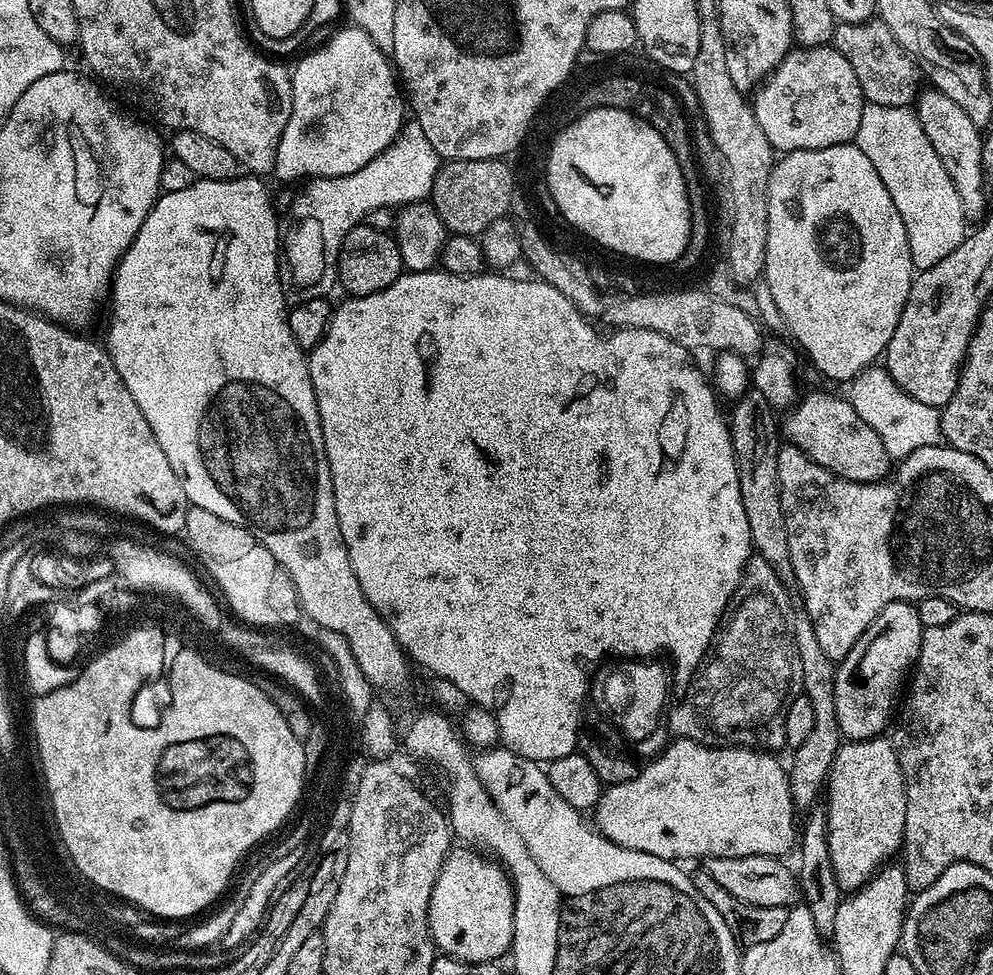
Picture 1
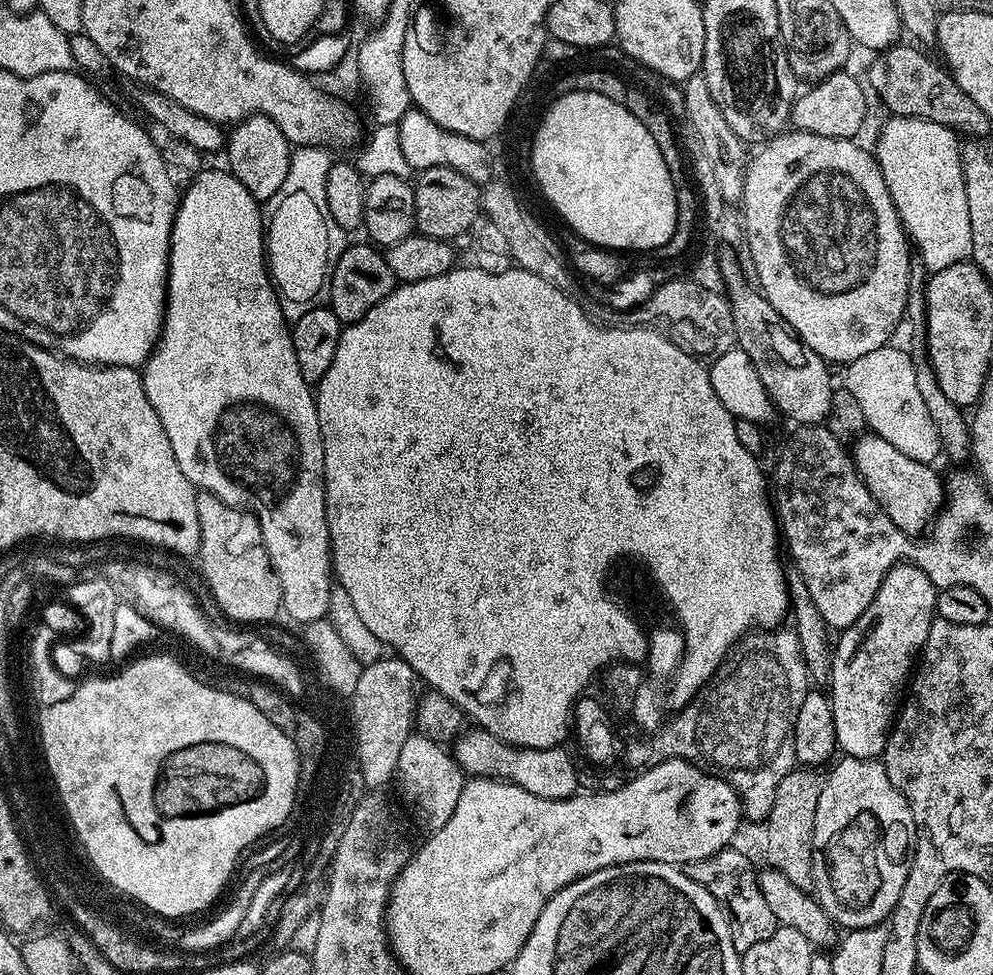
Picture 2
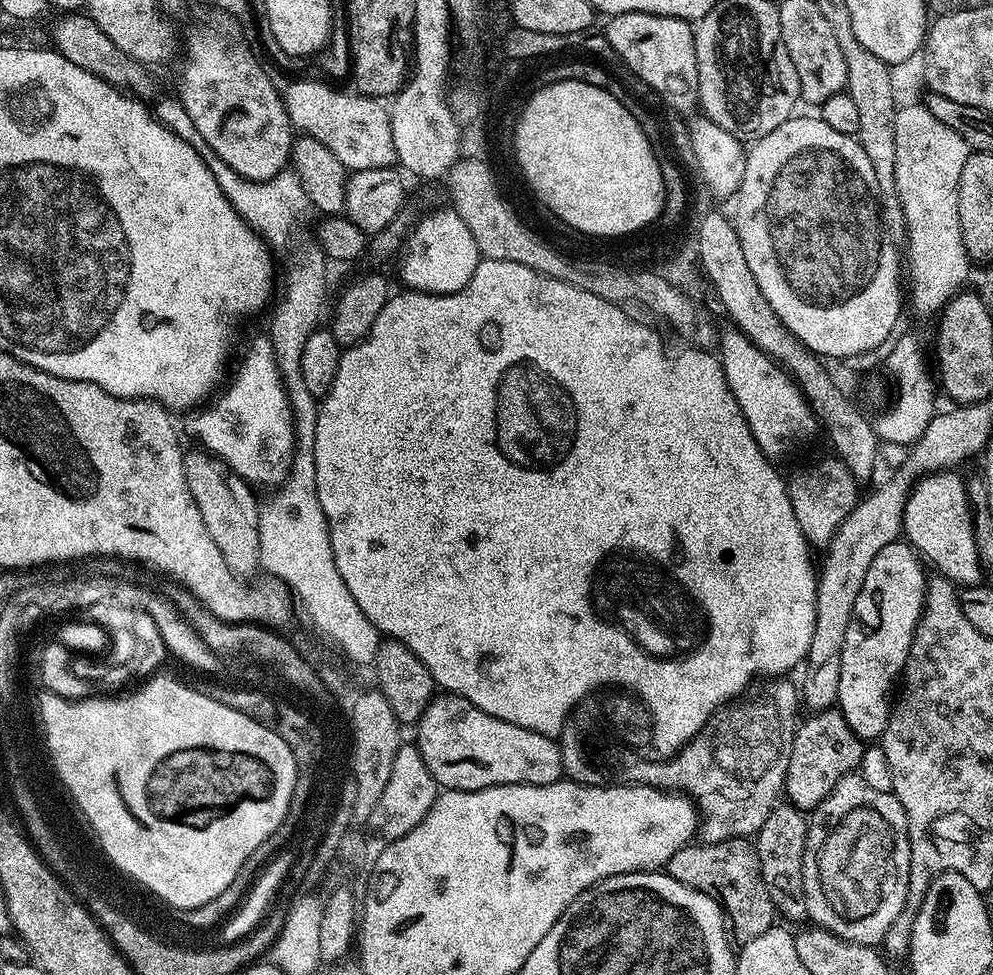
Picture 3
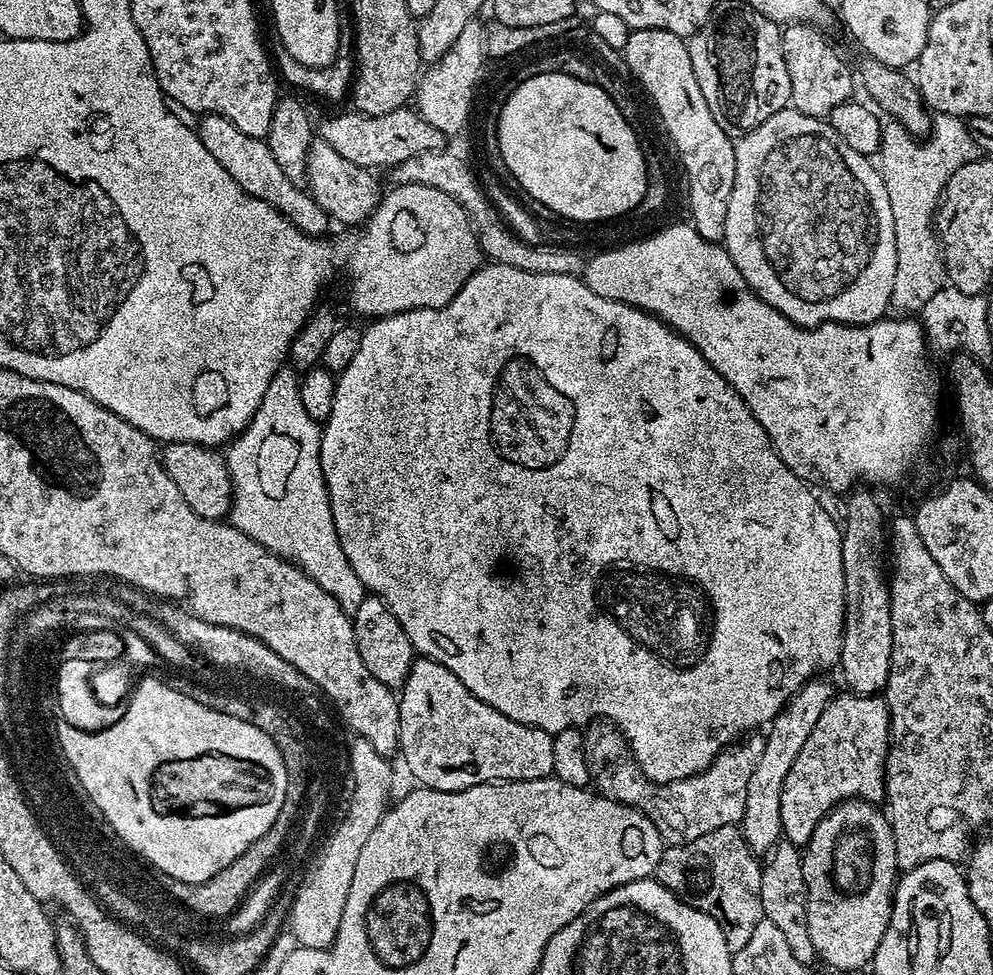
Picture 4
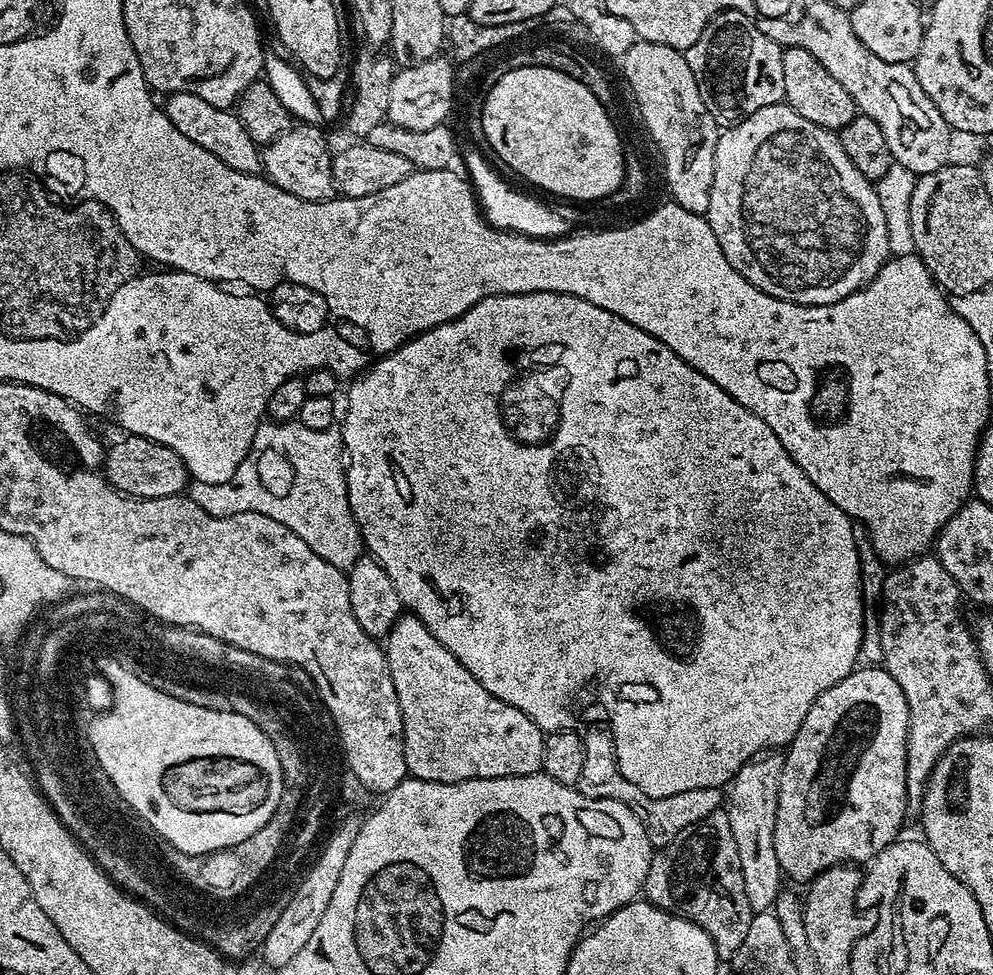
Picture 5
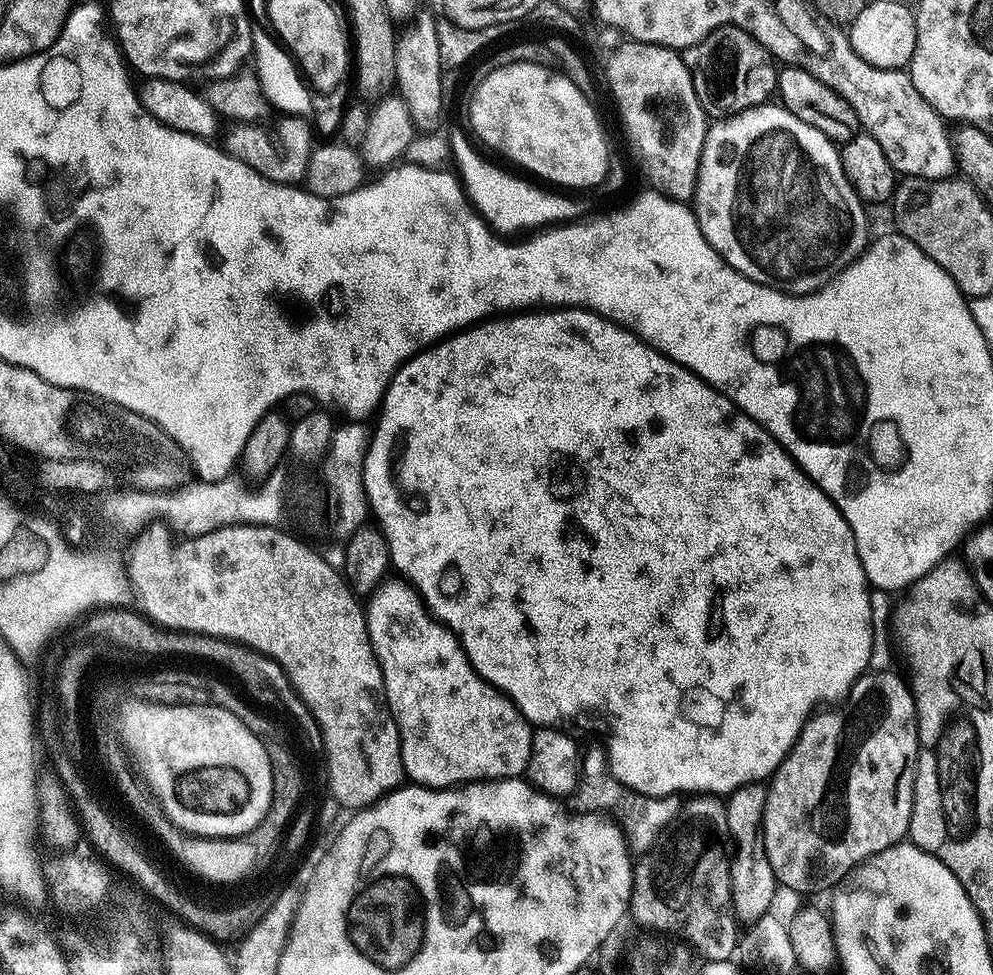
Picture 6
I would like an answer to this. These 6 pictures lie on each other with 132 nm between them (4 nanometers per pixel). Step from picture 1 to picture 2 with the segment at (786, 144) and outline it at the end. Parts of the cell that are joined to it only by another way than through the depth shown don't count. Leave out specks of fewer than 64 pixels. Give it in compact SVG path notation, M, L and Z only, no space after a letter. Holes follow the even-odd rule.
M841 70L830 74L825 80L819 80L816 84L805 87L792 101L791 127L839 140L859 137L859 132L864 128L864 119L868 116L869 96L865 85L861 81L860 84L848 70Z

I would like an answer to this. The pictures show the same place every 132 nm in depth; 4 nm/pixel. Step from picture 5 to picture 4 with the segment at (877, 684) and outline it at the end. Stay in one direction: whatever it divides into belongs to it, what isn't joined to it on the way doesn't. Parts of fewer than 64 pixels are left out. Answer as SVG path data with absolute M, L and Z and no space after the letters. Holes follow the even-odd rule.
M845 691L845 696L833 695L830 706L822 710L822 718L806 738L786 782L782 786L783 839L803 846L814 834L818 822L843 800L859 798L869 802L885 799L884 773L888 762L890 718L883 695L857 696Z

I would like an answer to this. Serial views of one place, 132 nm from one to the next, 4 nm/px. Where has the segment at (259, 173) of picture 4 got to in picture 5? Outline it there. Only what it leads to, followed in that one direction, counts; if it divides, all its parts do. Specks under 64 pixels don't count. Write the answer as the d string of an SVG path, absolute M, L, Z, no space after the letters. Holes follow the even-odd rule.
M174 92L165 100L168 101L163 101L163 110L170 118L174 130L178 130L178 134L186 134L190 142L202 146L202 150L214 154L219 160L226 162L226 166L234 170L254 173L261 171L261 145L256 144L254 138L250 138L246 126L240 121L235 111L210 106L206 98L198 98L198 94L189 92Z

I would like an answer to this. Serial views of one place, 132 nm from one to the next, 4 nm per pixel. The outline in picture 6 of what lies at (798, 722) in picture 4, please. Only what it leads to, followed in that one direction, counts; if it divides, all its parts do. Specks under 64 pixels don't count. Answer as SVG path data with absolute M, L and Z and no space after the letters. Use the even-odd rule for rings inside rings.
M763 783L747 784L730 793L726 800L728 810L728 834L734 841L734 855L730 860L732 869L732 910L741 925L758 922L767 912L773 911L778 885L774 870L770 870L770 858L764 849L764 807L767 787Z

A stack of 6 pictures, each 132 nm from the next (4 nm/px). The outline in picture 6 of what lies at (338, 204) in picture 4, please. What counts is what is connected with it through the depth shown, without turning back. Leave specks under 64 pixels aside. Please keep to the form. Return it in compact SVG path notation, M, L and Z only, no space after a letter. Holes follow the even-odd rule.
M285 115L276 124L276 136L267 136L260 126L232 126L224 136L222 147L234 158L246 162L260 176L270 178L279 184L299 185L308 169L308 159L314 147L313 129L302 116Z

